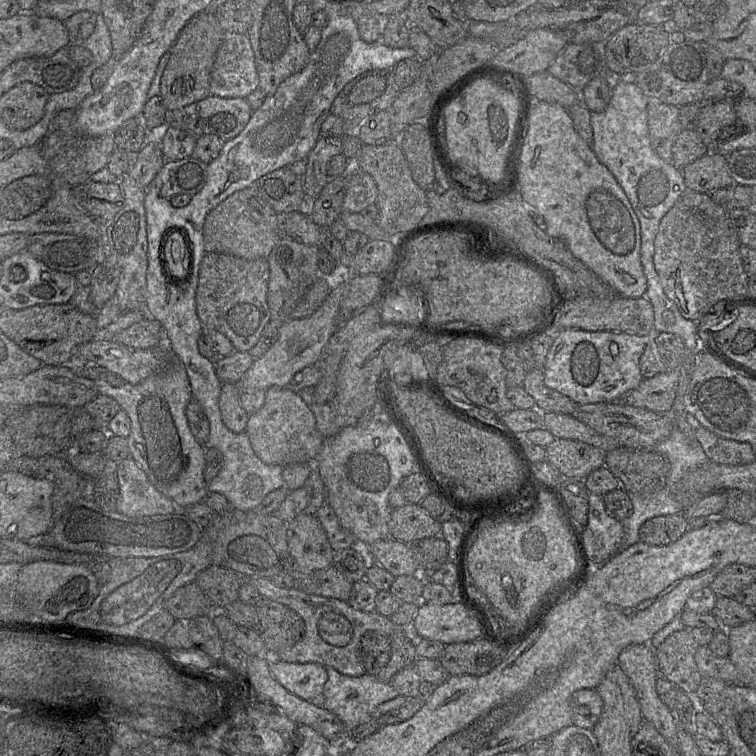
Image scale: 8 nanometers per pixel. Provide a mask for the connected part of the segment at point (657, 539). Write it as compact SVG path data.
M682 513L658 516L647 520L639 530L640 542L652 546L666 546L676 542L688 530Z

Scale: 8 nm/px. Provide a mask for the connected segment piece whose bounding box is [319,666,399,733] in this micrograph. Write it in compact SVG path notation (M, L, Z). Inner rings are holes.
M325 666L325 669L328 679L324 684L319 704L342 721L347 733L373 719L373 713L380 704L399 695L390 683L381 681L377 676L370 674L348 676L330 666Z

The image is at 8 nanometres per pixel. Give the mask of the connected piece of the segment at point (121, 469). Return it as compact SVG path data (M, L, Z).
M131 457L117 463L117 480L115 511L128 517L168 514L175 511L174 503L148 481L145 473Z

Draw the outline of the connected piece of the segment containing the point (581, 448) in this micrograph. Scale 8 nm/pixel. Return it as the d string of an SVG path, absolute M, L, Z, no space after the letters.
M555 438L545 449L546 460L560 472L563 478L586 478L592 471L605 466L605 452L578 440Z

